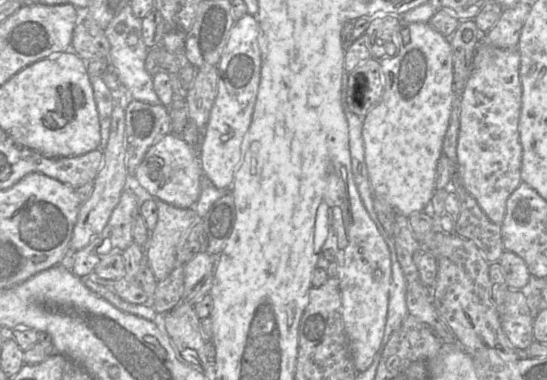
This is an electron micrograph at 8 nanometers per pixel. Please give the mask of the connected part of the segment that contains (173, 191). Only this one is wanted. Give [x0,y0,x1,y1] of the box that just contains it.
[134,133,204,208]

